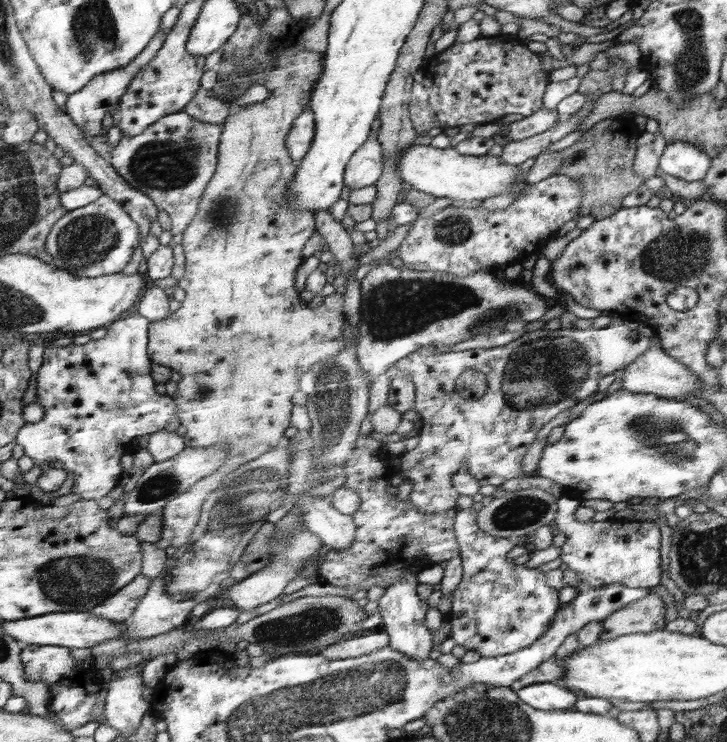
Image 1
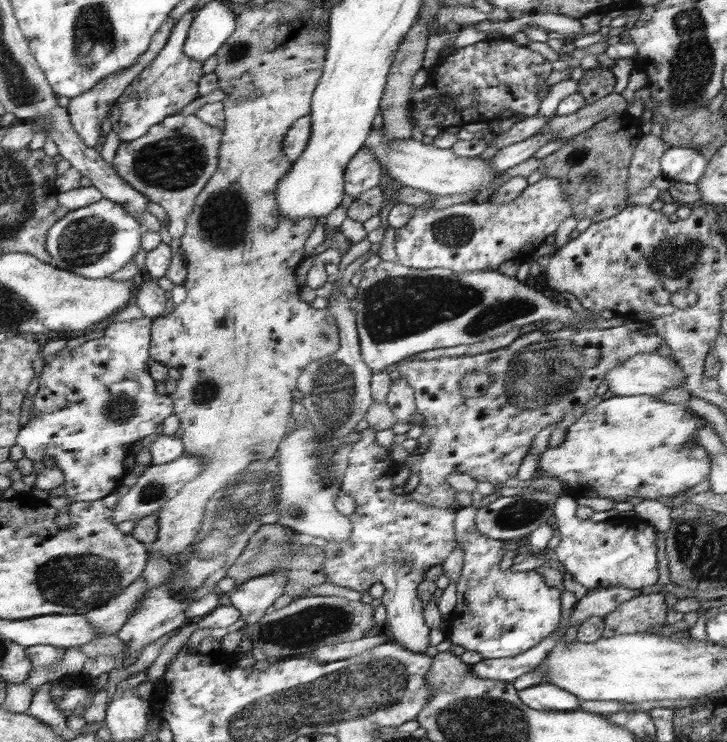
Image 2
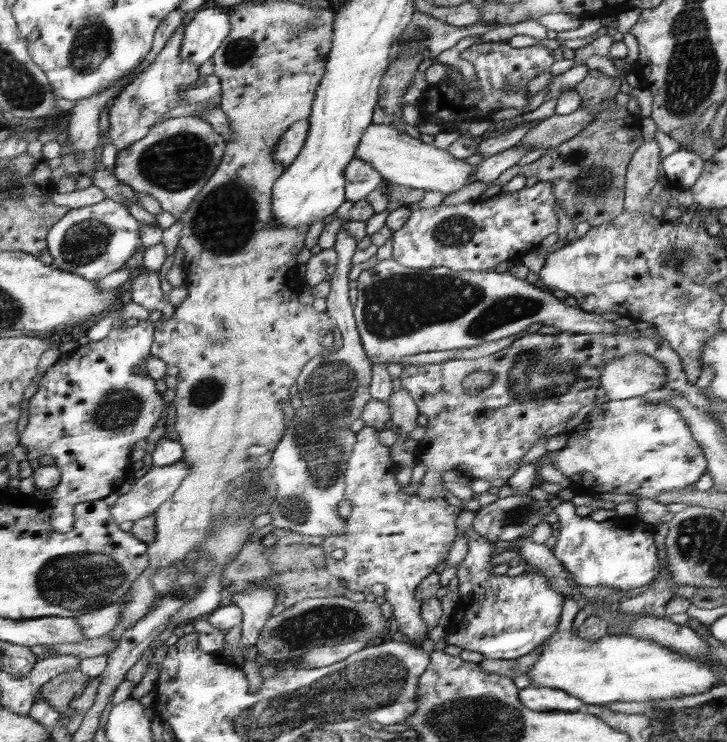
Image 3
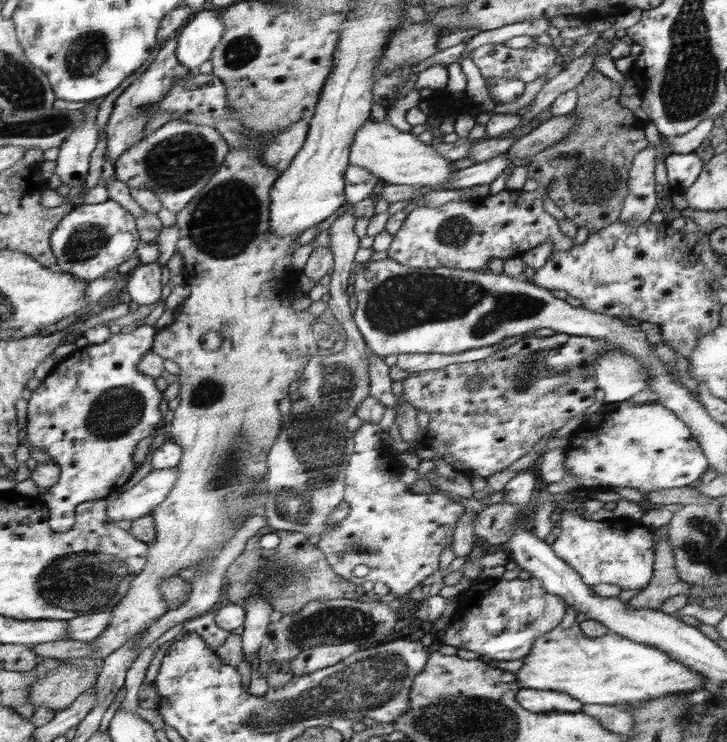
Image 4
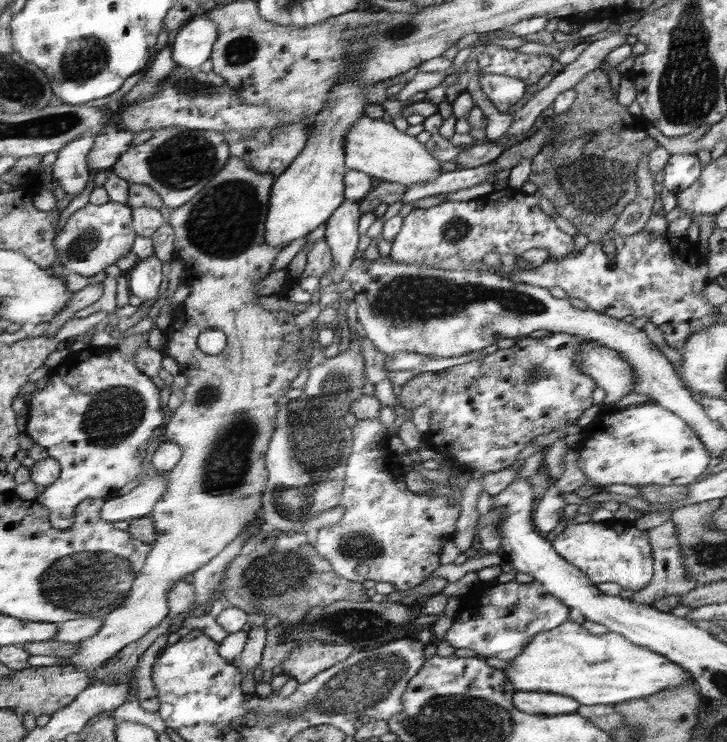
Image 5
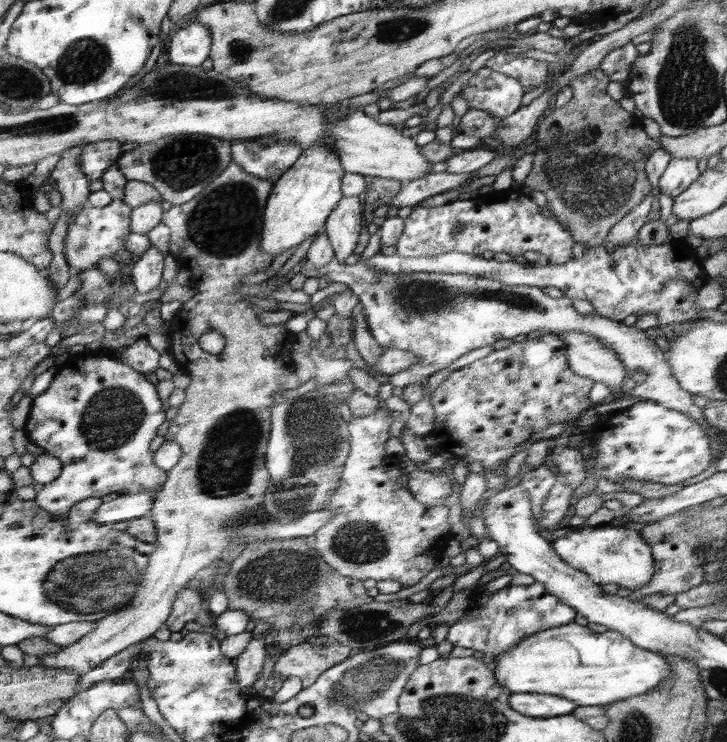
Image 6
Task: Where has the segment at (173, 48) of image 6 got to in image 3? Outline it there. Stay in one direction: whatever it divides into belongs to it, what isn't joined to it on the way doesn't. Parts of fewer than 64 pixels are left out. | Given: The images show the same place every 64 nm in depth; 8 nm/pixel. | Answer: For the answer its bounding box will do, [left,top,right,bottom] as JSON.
[182,6,231,65]

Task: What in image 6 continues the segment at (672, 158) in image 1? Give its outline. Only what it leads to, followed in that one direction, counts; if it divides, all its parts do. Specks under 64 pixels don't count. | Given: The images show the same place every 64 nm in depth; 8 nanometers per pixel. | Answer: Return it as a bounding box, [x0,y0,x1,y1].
[660,159,701,197]

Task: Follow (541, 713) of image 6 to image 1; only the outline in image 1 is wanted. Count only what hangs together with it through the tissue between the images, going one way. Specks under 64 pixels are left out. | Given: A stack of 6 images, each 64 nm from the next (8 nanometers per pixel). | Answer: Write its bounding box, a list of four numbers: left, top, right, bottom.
[516,683,577,710]

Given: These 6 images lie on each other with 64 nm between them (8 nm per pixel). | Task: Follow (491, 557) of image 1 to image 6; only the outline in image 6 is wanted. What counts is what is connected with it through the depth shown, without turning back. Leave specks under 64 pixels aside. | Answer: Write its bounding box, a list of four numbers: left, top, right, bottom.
[447,582,576,658]

